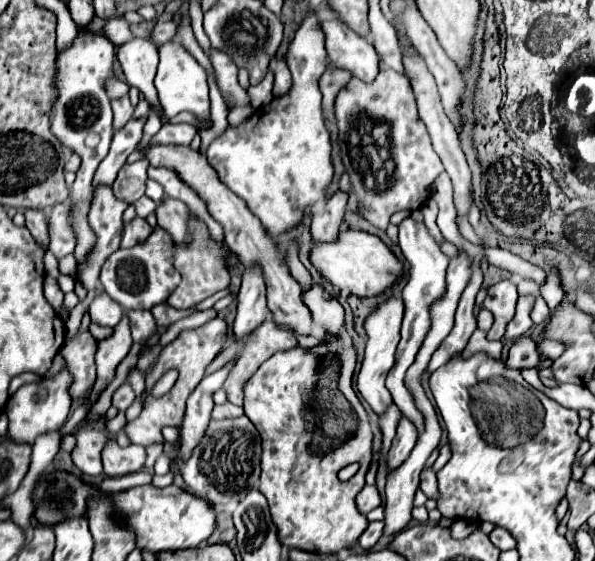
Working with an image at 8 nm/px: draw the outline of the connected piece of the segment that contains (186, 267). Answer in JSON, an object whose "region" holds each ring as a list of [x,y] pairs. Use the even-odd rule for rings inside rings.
{"region":[[[195,219],[195,243],[191,247],[175,247],[175,267],[181,273],[181,283],[179,287],[171,293],[167,303],[171,307],[189,307],[197,303],[195,294],[214,294],[229,285],[229,265],[225,263],[225,251],[221,249],[219,243],[215,243],[209,235],[207,225]]]}

